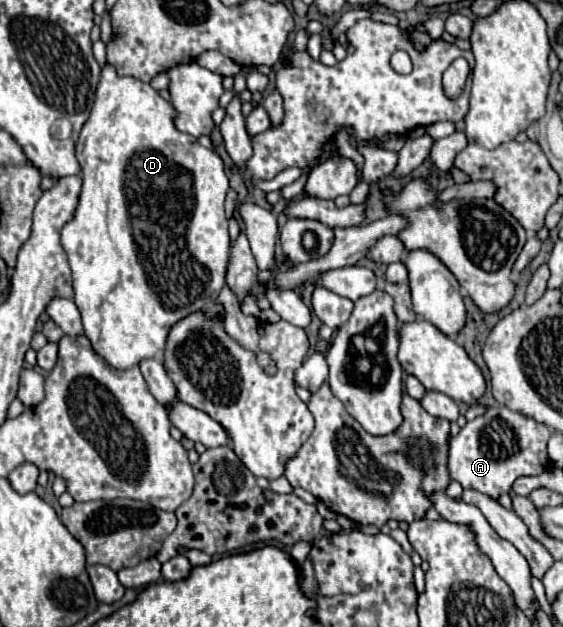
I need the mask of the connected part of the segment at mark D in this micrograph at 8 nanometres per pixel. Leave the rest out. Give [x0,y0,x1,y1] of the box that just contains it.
[61,63,229,369]

